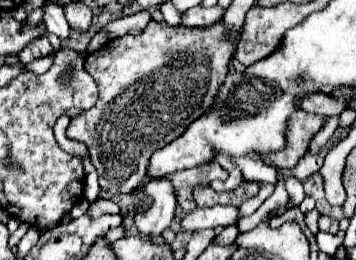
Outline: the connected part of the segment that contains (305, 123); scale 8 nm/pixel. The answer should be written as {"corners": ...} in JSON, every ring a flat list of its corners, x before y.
{"corners":[[299,113,291,117,291,127,287,129,287,147,275,155,275,165,293,169,297,161,309,149,309,139,321,129,323,117,313,113]]}

